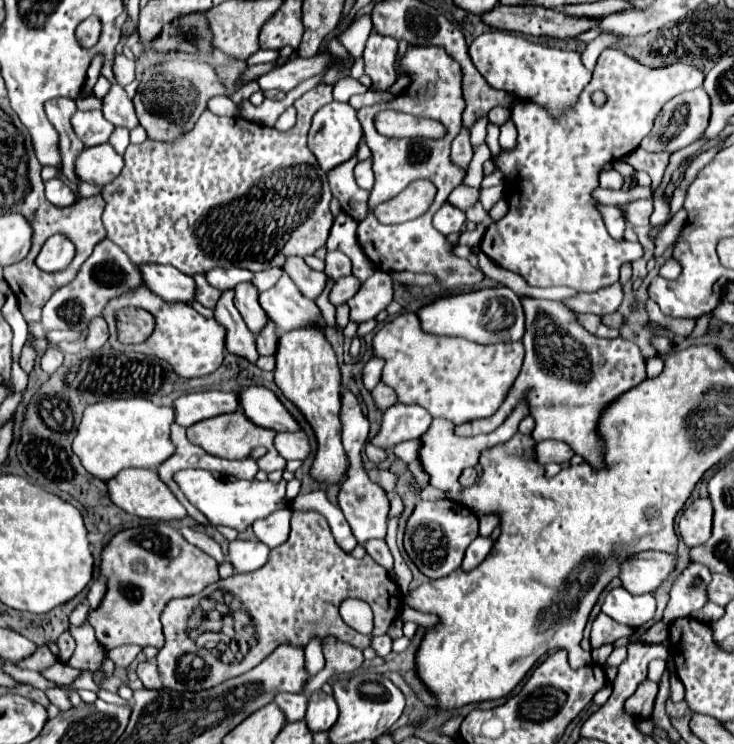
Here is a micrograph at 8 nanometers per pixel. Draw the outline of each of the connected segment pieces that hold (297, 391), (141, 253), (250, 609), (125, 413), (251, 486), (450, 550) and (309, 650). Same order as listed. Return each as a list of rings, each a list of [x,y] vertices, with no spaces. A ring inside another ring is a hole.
[[[300,327],[282,333],[276,351],[276,385],[282,389],[284,397],[290,399],[310,421],[318,439],[318,453],[310,469],[312,477],[322,485],[338,483],[346,475],[348,457],[342,447],[342,423],[340,423],[340,399],[342,399],[342,373],[338,367],[336,353],[320,327]]]
[[[326,83],[304,93],[294,103],[298,121],[284,133],[242,117],[220,117],[206,109],[192,131],[174,139],[174,143],[146,139],[142,145],[130,145],[124,153],[124,171],[102,191],[106,201],[102,221],[108,239],[120,245],[136,265],[174,265],[186,275],[214,267],[242,267],[256,273],[282,267],[290,255],[306,257],[314,253],[326,245],[334,215],[330,211],[328,177],[316,163],[306,139],[314,113],[330,101],[332,85]]]
[[[294,511],[290,537],[272,549],[264,567],[252,573],[236,573],[228,579],[220,579],[214,587],[226,589],[228,593],[208,593],[206,589],[206,593],[200,595],[172,599],[162,613],[166,645],[158,651],[156,663],[166,689],[200,691],[216,687],[226,679],[254,669],[282,643],[304,647],[312,637],[334,635],[340,641],[364,649],[370,645],[370,637],[356,633],[340,619],[340,603],[348,597],[366,601],[374,615],[372,635],[384,635],[398,615],[402,599],[398,585],[388,577],[384,567],[368,555],[354,559],[344,553],[336,545],[326,519],[316,511]],[[194,639],[200,645],[226,645],[228,641],[236,641],[236,653],[218,653],[216,657],[214,651],[200,647]]]
[[[142,397],[94,403],[84,411],[72,449],[80,457],[86,471],[102,481],[116,477],[128,467],[146,467],[156,471],[160,463],[176,451],[176,445],[170,439],[170,425],[174,419],[176,415],[172,407],[158,407]]]
[[[184,469],[174,475],[174,481],[180,485],[188,501],[200,509],[214,527],[226,525],[236,531],[246,531],[256,519],[262,519],[278,509],[288,505],[286,501],[286,481],[272,483],[272,481],[218,481],[212,473],[204,469]]]
[[[440,499],[440,501],[418,501],[404,531],[404,549],[414,565],[428,577],[440,579],[460,567],[466,547],[478,537],[478,517],[462,503]]]
[[[314,639],[306,645],[306,669],[310,675],[316,675],[324,667],[324,655],[320,649],[320,641]]]

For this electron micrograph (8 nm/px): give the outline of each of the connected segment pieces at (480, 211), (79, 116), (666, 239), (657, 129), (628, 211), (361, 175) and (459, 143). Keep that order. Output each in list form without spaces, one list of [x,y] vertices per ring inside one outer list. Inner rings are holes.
[[[474,205],[474,207],[472,207],[472,211],[468,209],[466,217],[468,217],[468,221],[472,221],[472,223],[476,223],[476,225],[484,223],[484,227],[488,227],[488,225],[492,223],[490,215],[484,211],[484,207],[482,207],[482,205]]]
[[[76,111],[72,117],[72,127],[86,147],[106,143],[114,131],[114,125],[104,119],[102,111]]]
[[[681,208],[672,217],[671,221],[664,227],[662,227],[654,242],[654,257],[662,256],[664,252],[676,242],[680,234],[681,228],[685,224],[686,220],[686,210],[684,208]]]
[[[698,87],[694,91],[680,93],[664,105],[664,109],[660,111],[660,117],[654,123],[652,133],[640,143],[640,147],[644,151],[650,151],[650,153],[684,149],[690,143],[694,143],[698,137],[702,137],[702,133],[708,127],[708,119],[710,119],[710,99],[708,99],[708,93],[702,87]]]
[[[636,199],[624,205],[616,205],[632,227],[648,227],[652,215],[652,199]]]
[[[372,159],[368,161],[362,161],[354,167],[354,177],[356,177],[356,183],[360,189],[364,191],[372,191],[372,183],[374,183],[374,173],[372,173]]]
[[[462,129],[460,135],[452,143],[452,155],[450,155],[452,157],[452,163],[456,163],[462,169],[466,169],[470,165],[470,161],[472,161],[472,147],[470,147],[470,141],[468,139],[470,139],[468,131]]]

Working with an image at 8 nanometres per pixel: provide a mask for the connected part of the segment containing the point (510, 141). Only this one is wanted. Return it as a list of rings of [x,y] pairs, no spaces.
[[[512,121],[504,123],[504,127],[500,129],[500,147],[504,151],[512,151],[516,147],[516,127]]]

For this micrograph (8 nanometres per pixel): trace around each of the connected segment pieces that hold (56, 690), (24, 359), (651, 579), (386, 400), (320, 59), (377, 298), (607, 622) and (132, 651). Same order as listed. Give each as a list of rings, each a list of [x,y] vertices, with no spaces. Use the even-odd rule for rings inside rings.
[[[50,687],[50,689],[46,689],[46,697],[50,699],[50,703],[58,705],[62,711],[70,709],[70,701],[68,701],[68,695],[66,695],[66,691],[62,691],[60,687]]]
[[[26,341],[24,347],[22,347],[22,353],[20,353],[20,365],[22,365],[22,369],[30,373],[32,367],[34,367],[36,357],[38,357],[38,351],[32,345],[28,345],[28,341]]]
[[[642,551],[622,563],[620,579],[632,595],[654,593],[676,569],[678,555],[664,551]]]
[[[378,383],[376,387],[374,387],[374,391],[372,391],[372,397],[374,397],[374,403],[376,403],[376,407],[378,409],[388,409],[388,407],[392,407],[394,403],[396,403],[396,393],[388,387],[388,385],[384,385],[384,383]]]
[[[324,53],[324,55],[314,55],[310,59],[304,59],[304,57],[298,57],[294,61],[288,61],[268,73],[264,73],[262,77],[258,77],[258,85],[262,87],[262,91],[268,91],[268,89],[280,89],[284,93],[288,93],[290,89],[294,89],[297,85],[300,85],[302,81],[306,81],[308,77],[320,73],[326,65],[328,65],[330,57]]]
[[[376,269],[372,277],[368,277],[358,293],[348,301],[350,321],[362,323],[374,319],[382,309],[392,301],[392,277],[386,271]]]
[[[600,613],[594,623],[592,623],[592,633],[590,633],[590,643],[592,647],[600,647],[604,643],[614,643],[620,637],[628,637],[634,631],[626,625],[618,625],[612,619],[608,619],[604,613]]]
[[[122,645],[122,647],[116,647],[114,651],[108,651],[108,659],[112,659],[116,667],[126,669],[140,651],[142,651],[142,647],[138,647],[138,645]]]

